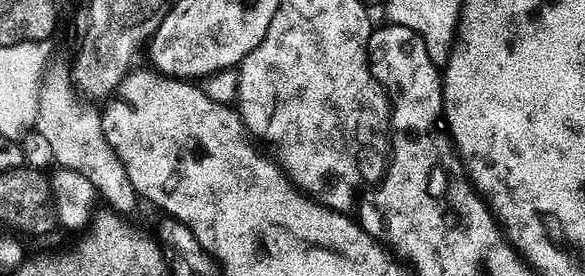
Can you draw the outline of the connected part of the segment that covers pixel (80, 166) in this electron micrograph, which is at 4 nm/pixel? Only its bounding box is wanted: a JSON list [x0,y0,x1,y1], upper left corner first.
[33,86,139,217]

